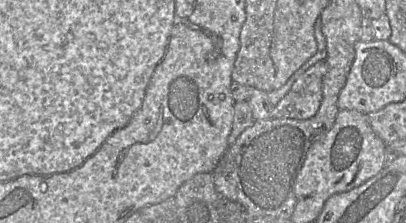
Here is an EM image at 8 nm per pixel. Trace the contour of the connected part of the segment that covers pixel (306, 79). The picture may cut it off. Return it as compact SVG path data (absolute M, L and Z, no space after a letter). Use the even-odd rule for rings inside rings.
M320 61L305 71L272 111L273 118L306 120L313 117L323 96L326 62Z

